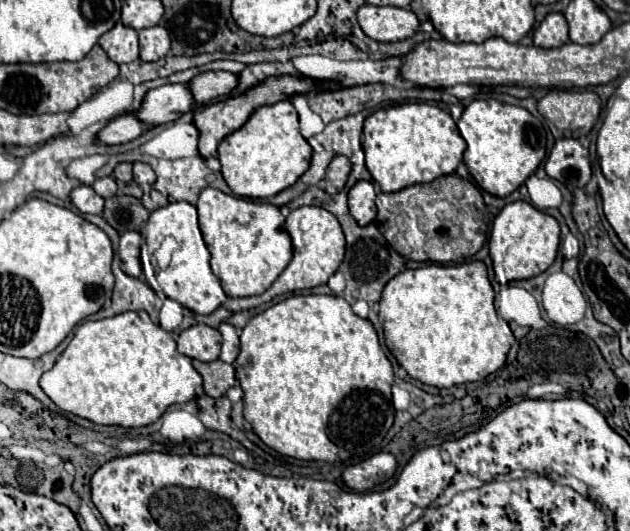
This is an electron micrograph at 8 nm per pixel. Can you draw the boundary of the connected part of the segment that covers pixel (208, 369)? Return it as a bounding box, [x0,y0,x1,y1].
[193,360,235,398]

